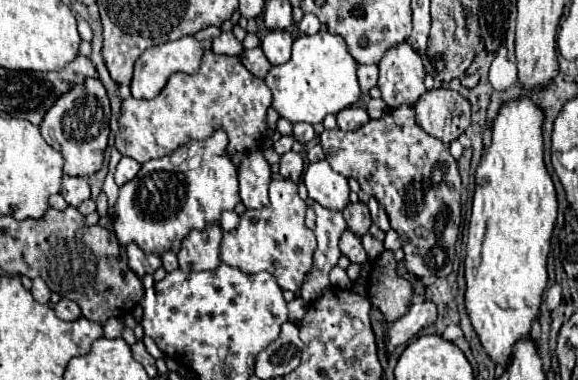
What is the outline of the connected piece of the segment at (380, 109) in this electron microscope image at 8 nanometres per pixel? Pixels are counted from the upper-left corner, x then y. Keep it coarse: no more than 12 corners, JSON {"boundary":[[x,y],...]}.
{"boundary":[[371,99],[367,113],[371,119],[379,119],[387,113],[383,99]]}

